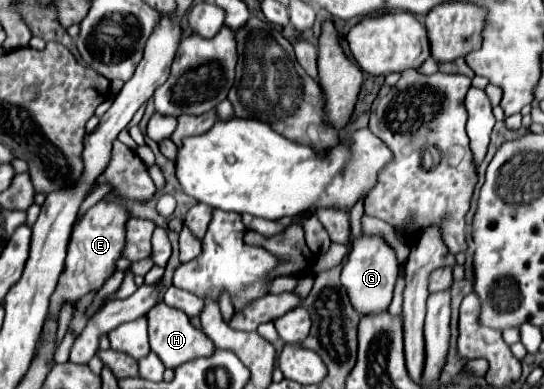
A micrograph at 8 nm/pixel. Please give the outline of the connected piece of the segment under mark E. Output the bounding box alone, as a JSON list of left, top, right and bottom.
[49,197,127,315]

